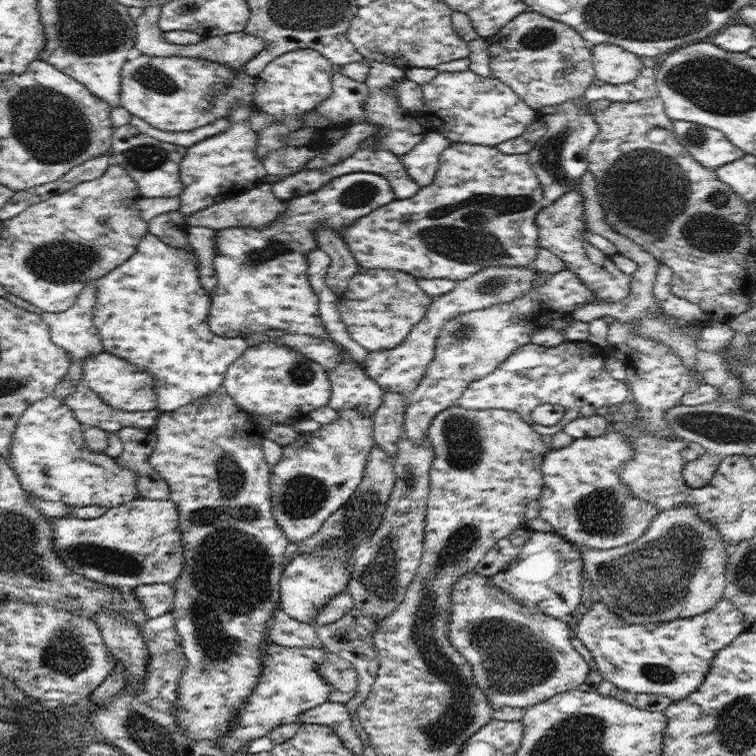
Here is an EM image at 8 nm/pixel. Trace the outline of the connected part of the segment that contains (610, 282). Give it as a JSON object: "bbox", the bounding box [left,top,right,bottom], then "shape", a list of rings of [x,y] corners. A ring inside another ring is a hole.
{"bbox":[536,180,633,303],"shape":[[[581,180],[558,200],[546,203],[536,215],[538,244],[541,248],[551,250],[558,255],[565,262],[566,269],[575,272],[578,278],[593,290],[594,302],[615,303],[628,296],[633,276],[622,272],[609,255],[594,248],[585,240],[585,232],[588,230],[583,221],[584,203],[582,193],[579,191],[580,185]]]}

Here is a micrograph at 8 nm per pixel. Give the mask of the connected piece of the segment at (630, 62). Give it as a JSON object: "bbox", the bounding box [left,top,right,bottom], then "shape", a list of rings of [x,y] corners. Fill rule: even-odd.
{"bbox":[591,43,643,84],"shape":[[[610,43],[591,46],[595,78],[610,84],[632,82],[643,67],[643,60],[633,52]]]}

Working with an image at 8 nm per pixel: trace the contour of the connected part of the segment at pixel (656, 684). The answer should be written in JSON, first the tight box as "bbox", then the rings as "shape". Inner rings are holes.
{"bbox":[574,597,745,701],"shape":[[[722,597],[708,612],[677,618],[673,621],[630,624],[618,613],[611,611],[604,601],[596,601],[588,612],[584,613],[574,635],[592,653],[597,664],[597,671],[603,680],[610,681],[623,691],[634,694],[666,695],[673,701],[684,700],[704,682],[716,653],[726,648],[737,636],[745,630],[745,620],[742,612],[727,598]]]}

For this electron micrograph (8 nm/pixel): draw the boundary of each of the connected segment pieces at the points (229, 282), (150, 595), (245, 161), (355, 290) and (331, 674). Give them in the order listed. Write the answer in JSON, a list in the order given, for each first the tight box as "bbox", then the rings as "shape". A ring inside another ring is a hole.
[{"bbox":[208,172,397,340],"shape":[[[352,172],[329,180],[320,190],[284,200],[287,210],[261,228],[230,227],[218,230],[214,270],[217,285],[211,296],[208,328],[222,338],[247,339],[250,334],[278,330],[284,334],[330,340],[320,320],[319,298],[308,276],[306,255],[320,249],[315,230],[332,227],[339,237],[358,218],[392,202],[397,196],[385,176]]]},{"bbox":[133,584,174,618],"shape":[[[144,584],[133,591],[139,600],[146,618],[162,616],[171,610],[174,600],[173,584]]]},{"bbox":[179,103,267,224],"shape":[[[236,103],[227,119],[231,122],[228,130],[215,134],[194,146],[187,148],[181,160],[179,175],[183,184],[179,211],[185,224],[189,216],[204,210],[213,204],[220,204],[230,198],[236,198],[266,181],[267,172],[263,161],[257,155],[258,135],[250,128],[251,109]]]},{"bbox":[337,266,432,352],"shape":[[[360,266],[339,296],[337,305],[350,338],[370,352],[398,347],[424,319],[432,301],[420,288],[417,278],[407,272]]]},{"bbox":[310,642,359,703],"shape":[[[320,642],[310,647],[318,647],[325,652],[325,660],[317,664],[317,669],[330,683],[331,691],[328,701],[346,703],[352,700],[359,685],[358,673],[354,665],[339,654],[330,652]]]}]

